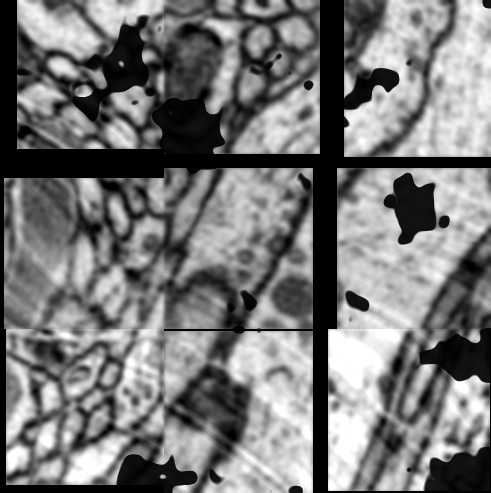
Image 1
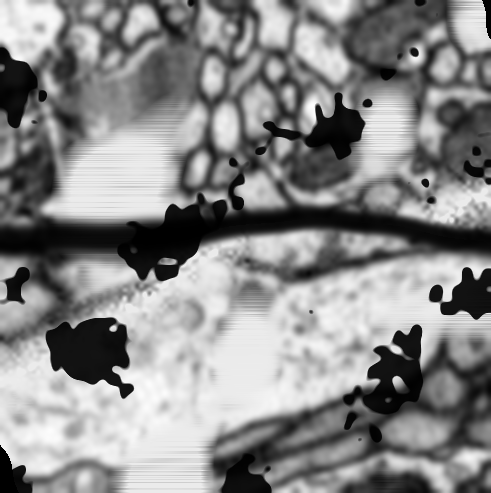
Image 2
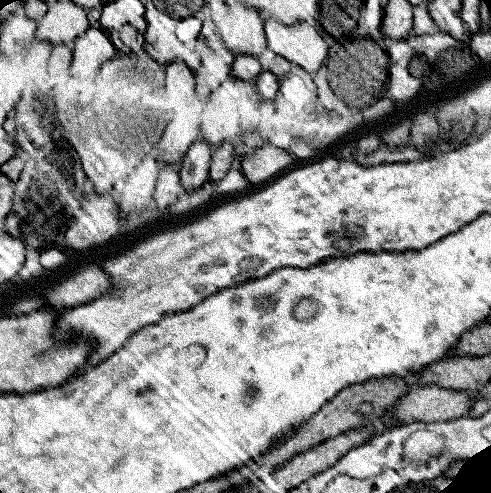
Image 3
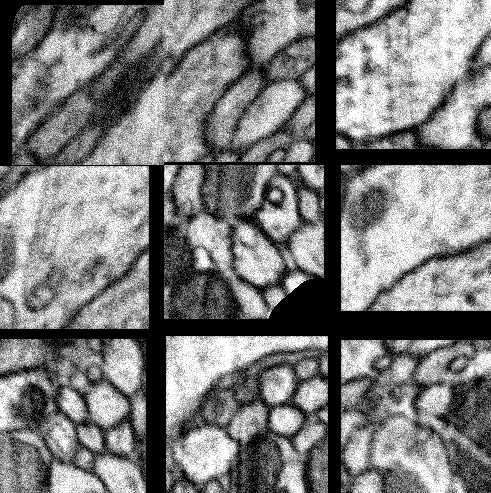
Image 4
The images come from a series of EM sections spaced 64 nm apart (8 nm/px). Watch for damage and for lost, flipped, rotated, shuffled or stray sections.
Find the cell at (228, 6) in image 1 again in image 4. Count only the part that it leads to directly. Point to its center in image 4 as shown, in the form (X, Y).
(305, 439)

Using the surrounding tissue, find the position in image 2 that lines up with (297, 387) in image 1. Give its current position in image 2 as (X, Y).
(194, 336)

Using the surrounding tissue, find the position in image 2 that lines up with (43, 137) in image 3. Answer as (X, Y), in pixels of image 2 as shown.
(56, 97)

